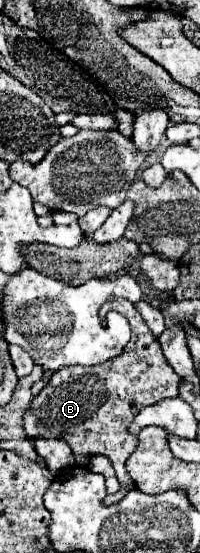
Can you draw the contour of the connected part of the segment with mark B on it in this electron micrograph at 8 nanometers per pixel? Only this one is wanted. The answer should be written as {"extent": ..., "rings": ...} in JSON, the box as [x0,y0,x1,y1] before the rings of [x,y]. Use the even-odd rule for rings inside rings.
{"extent":[24,299,180,485],"rings":[[[114,299],[102,307],[100,315],[108,311],[120,311],[130,323],[132,337],[124,351],[100,365],[72,365],[56,371],[46,387],[32,399],[28,413],[24,413],[24,429],[30,439],[64,437],[72,445],[80,465],[86,465],[86,455],[108,455],[120,485],[126,485],[132,483],[132,479],[128,477],[124,463],[138,445],[138,437],[130,433],[130,425],[140,409],[176,397],[180,377],[162,357],[158,339],[152,335],[134,303],[128,299]]]}

